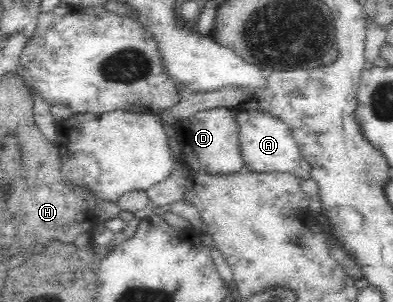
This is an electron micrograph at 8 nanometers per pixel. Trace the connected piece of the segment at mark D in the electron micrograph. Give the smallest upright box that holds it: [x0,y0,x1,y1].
[173,104,244,173]

